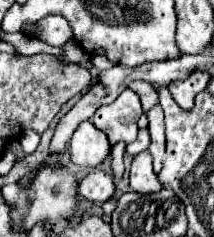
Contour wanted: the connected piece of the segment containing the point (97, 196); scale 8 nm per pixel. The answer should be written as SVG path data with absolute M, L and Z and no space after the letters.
M92 171L78 183L78 195L90 201L104 203L112 199L114 193L114 179L110 173L104 171Z

